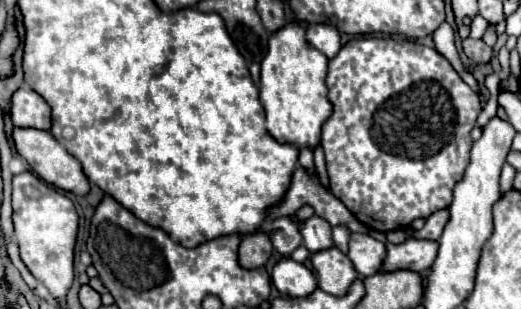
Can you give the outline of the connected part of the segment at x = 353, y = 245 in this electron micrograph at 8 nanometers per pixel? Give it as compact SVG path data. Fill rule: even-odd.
M350 234L350 252L348 258L352 260L356 272L360 276L372 276L380 270L384 260L386 248L380 240L368 234Z

